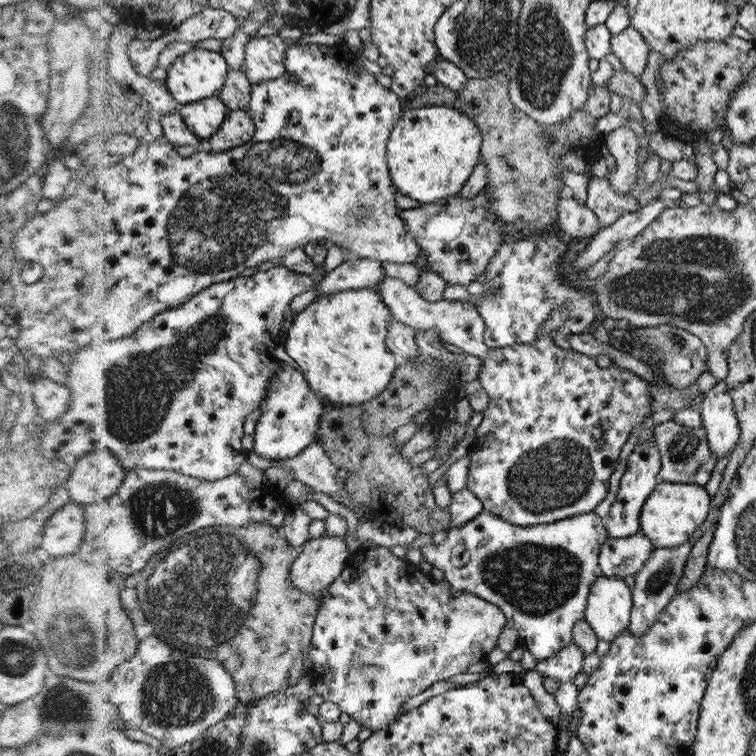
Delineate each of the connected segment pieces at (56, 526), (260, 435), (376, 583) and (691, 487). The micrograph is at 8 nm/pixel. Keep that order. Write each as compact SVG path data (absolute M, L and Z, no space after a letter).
M70 502L59 508L46 523L41 548L46 550L51 558L62 558L67 554L76 554L78 546L85 535L85 507L81 504Z
M285 364L269 386L268 398L263 402L256 433L254 434L254 451L262 458L270 458L278 462L300 456L320 438L321 422L326 406L320 400L305 373L298 367Z
M372 545L356 552L356 557L352 557L350 565L344 570L340 579L336 580L328 590L325 590L323 595L325 599L321 604L319 616L317 617L310 658L313 661L313 674L311 677L314 689L324 697L325 701L338 704L351 719L355 719L358 724L361 724L362 728L370 728L373 733L381 728L387 728L389 724L393 724L402 715L401 710L403 710L404 703L408 702L408 699L422 694L435 682L445 681L447 678L456 676L456 674L467 672L468 666L488 659L490 651L497 646L497 640L507 626L506 615L494 603L487 602L486 599L478 598L469 593L455 591L450 586L450 582L432 580L430 574L424 574L419 566L406 562L406 560L400 560L390 552L390 548L386 547L376 548Z
M660 480L643 506L641 530L656 549L669 549L688 542L710 512L710 498L705 488L696 483L674 483Z

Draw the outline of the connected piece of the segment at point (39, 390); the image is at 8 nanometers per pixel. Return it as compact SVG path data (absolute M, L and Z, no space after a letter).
M37 376L31 377L28 384L32 389L37 414L42 416L46 423L54 422L68 410L71 392L66 384Z

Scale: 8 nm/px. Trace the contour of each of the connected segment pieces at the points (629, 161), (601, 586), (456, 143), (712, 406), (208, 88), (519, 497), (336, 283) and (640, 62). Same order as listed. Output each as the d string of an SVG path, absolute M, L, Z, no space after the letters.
M620 126L605 136L606 147L616 161L616 170L606 178L619 192L625 195L635 195L634 182L638 172L638 134L628 126Z
M600 577L587 599L586 623L599 640L612 642L631 625L634 596L624 580Z
M430 106L417 110L407 107L399 125L392 129L387 143L387 166L395 188L403 196L430 204L435 200L458 195L470 180L480 159L483 136L474 130L474 120L463 112L446 106Z
M718 381L709 390L698 408L703 417L703 427L707 430L709 449L717 458L724 458L734 444L739 442L740 426L732 410L732 399L728 396L727 383Z
M193 49L179 57L168 70L167 86L180 106L204 101L211 97L220 96L226 80L229 78L231 66L222 51L208 49Z
M556 309L547 316L543 322L543 328L539 330L539 338L531 344L513 344L504 348L490 348L486 359L482 361L479 368L478 380L481 388L490 397L490 403L486 410L482 411L484 417L480 425L475 429L475 439L470 447L468 456L470 459L469 473L467 476L467 489L473 492L483 504L483 510L499 515L500 518L518 526L547 525L556 521L563 521L568 517L575 517L579 514L586 514L594 511L594 508L606 498L608 494L608 479L616 464L622 446L628 440L629 434L651 414L651 394L649 394L650 382L644 382L639 376L624 370L618 365L611 365L607 368L598 367L597 360L580 354L575 350L562 350L550 338L549 334L557 328L561 328L567 321L569 312L566 309Z
M348 256L347 259L315 285L322 295L376 286L385 276L382 262L371 258Z
M627 27L622 33L612 35L611 52L622 62L626 71L640 78L648 62L651 50L644 37L634 27Z

